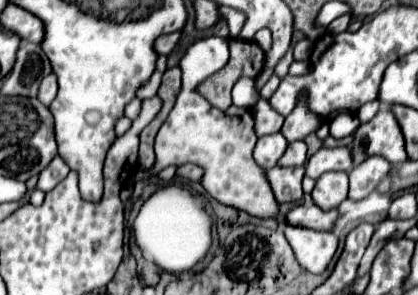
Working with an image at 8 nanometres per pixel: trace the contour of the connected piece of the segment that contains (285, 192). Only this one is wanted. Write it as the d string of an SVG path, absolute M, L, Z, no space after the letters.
M273 167L267 171L267 179L271 183L271 189L275 191L275 199L279 203L291 203L291 201L301 201L303 189L301 189L301 179L303 179L305 169L303 167Z

